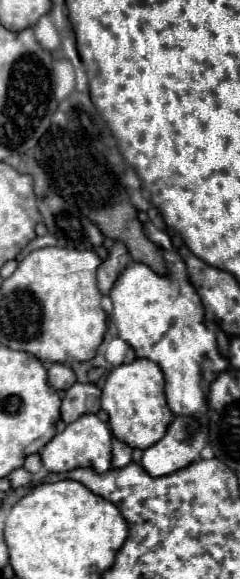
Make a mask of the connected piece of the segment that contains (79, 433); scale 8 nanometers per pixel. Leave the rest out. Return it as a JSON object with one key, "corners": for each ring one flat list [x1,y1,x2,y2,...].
{"corners":[[82,415,78,421,70,423,62,433,58,433,42,451,42,465,50,473,70,473,78,467,92,469,96,473,110,471,112,463,112,435,106,423,102,423,96,415]]}

